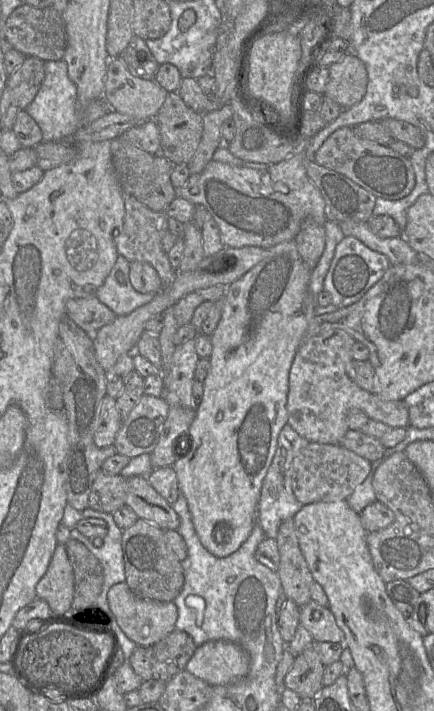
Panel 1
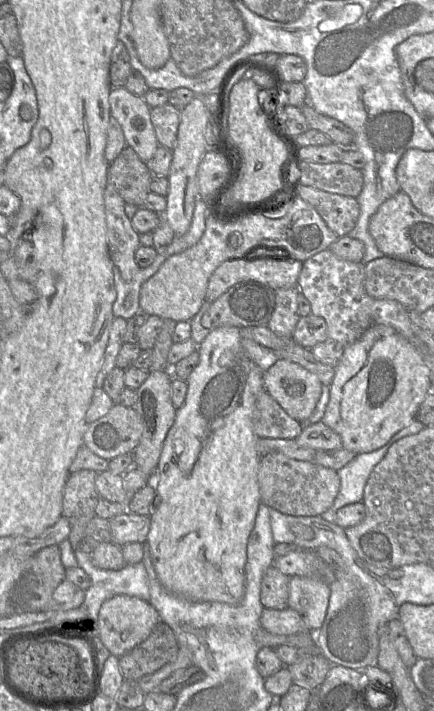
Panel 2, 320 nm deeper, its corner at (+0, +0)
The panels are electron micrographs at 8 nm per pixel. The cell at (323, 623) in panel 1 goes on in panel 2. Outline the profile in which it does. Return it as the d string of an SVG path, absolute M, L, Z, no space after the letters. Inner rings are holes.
M289 607L283 610L264 608L260 617L260 626L274 635L294 635L310 632L302 616Z

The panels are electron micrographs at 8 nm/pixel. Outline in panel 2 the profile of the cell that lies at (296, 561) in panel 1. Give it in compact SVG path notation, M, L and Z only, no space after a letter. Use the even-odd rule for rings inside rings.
M274 565L264 573L261 581L260 600L264 608L283 610L288 608L290 577Z

